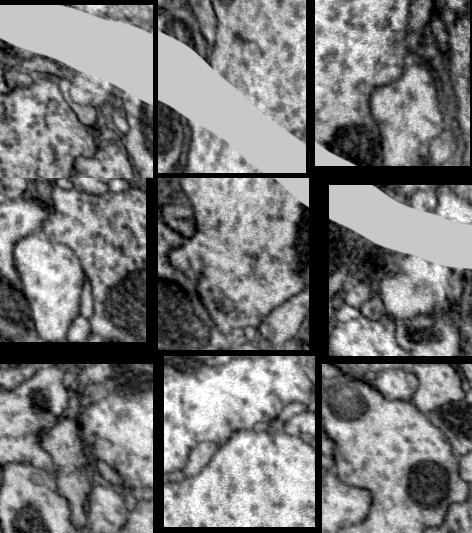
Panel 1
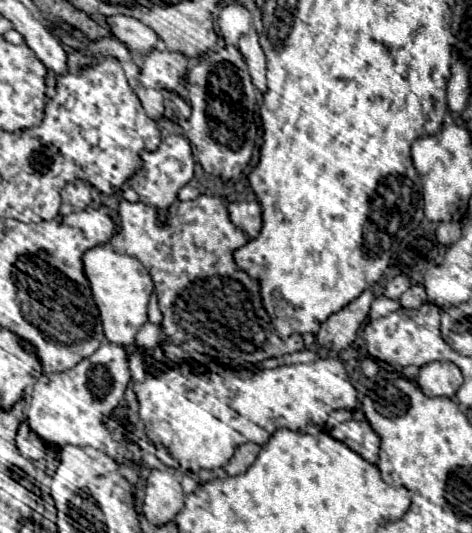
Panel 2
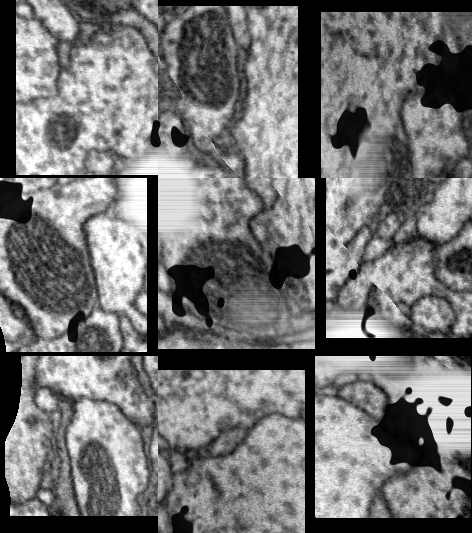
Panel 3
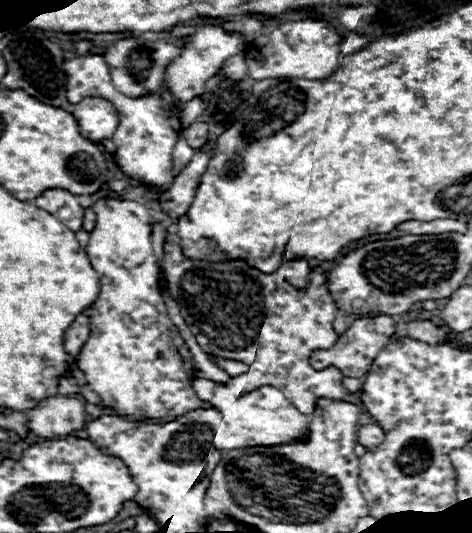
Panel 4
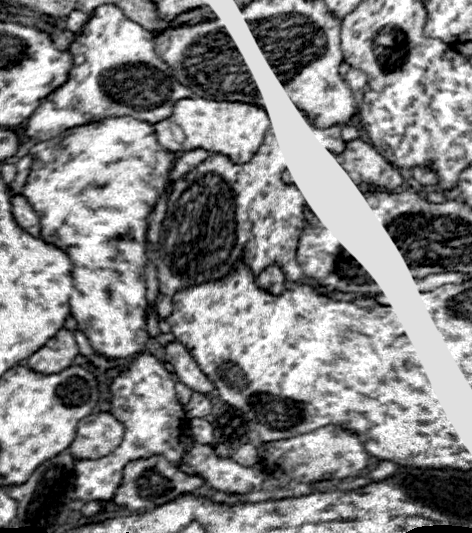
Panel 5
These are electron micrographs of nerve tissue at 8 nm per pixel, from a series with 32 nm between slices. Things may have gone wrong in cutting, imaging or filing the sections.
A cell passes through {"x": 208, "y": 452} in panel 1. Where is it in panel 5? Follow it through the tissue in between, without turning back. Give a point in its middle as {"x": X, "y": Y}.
{"x": 26, "y": 218}

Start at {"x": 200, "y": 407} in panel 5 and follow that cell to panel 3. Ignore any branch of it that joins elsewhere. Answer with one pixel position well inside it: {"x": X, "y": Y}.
{"x": 388, "y": 228}

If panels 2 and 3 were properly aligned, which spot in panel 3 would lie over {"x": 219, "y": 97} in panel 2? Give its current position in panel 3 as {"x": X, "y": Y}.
{"x": 197, "y": 53}

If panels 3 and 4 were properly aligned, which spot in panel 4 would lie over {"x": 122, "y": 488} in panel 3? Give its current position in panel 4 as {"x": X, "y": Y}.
{"x": 38, "y": 477}

